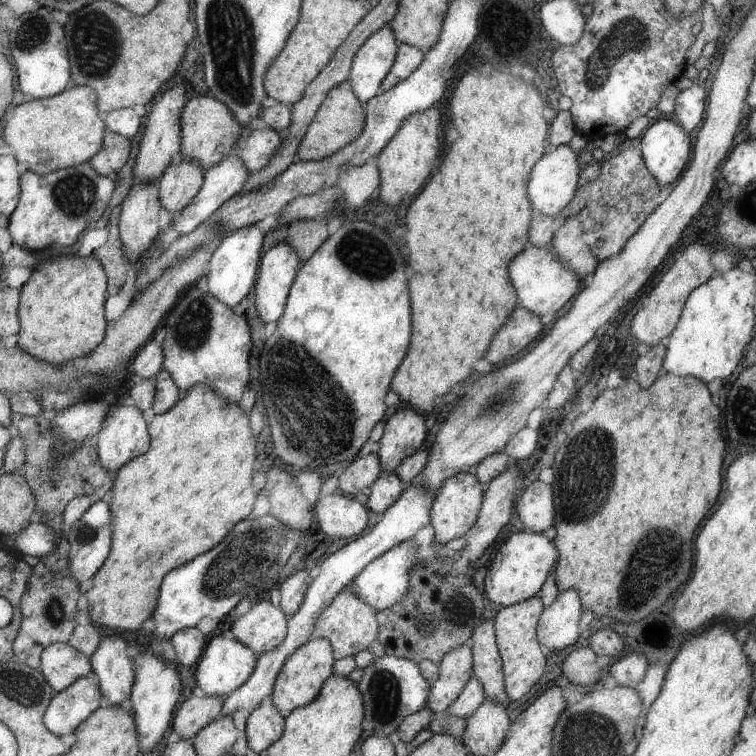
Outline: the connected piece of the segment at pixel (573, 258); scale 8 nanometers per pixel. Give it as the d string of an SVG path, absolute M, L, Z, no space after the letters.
M575 213L566 217L564 222L557 225L552 246L557 252L557 259L567 267L576 271L583 280L595 271L600 260L592 247L584 240L584 227L580 217Z

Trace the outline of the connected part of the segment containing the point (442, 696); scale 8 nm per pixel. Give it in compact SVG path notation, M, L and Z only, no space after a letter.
M468 645L451 650L438 663L439 677L431 683L427 708L434 713L444 713L474 678L474 650Z

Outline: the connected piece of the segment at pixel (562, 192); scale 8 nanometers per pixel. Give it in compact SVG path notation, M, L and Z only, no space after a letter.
M570 145L557 146L556 150L540 158L538 164L532 169L527 186L535 209L549 217L558 216L558 212L561 212L562 208L566 208L570 204L570 200L576 196L576 190L579 187L578 172L580 172L578 154Z

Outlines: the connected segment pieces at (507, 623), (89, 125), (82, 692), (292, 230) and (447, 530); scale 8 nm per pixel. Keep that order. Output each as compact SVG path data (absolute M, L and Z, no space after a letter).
M536 596L527 601L502 608L493 618L498 647L503 659L505 691L512 701L520 700L524 694L528 694L532 690L532 686L544 674L546 656L542 652L541 642L538 642L536 634L538 619L544 609L540 596Z
M72 84L60 94L45 99L33 99L29 103L15 106L12 110L8 109L3 137L14 149L14 156L22 168L27 167L28 170L44 175L46 172L82 165L98 154L104 145L104 121L98 118L96 91L89 86Z
M82 677L67 689L56 693L48 705L45 722L54 734L72 734L102 702L100 686L95 678Z
M300 219L294 221L287 230L286 241L297 250L301 262L310 258L322 243L330 236L328 234L328 221L314 219Z
M458 473L452 478L447 478L436 494L431 508L431 524L436 534L435 540L446 544L449 540L466 536L478 522L484 498L484 490L476 474Z

